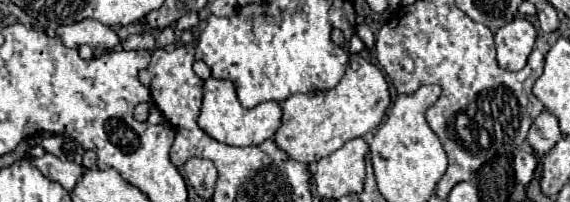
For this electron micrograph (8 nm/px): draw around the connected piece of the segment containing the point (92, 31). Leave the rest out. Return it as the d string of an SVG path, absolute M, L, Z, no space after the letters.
M83 19L81 23L59 27L57 33L65 47L89 45L93 49L97 49L97 47L113 49L121 43L121 37L111 27L107 27L95 19Z

